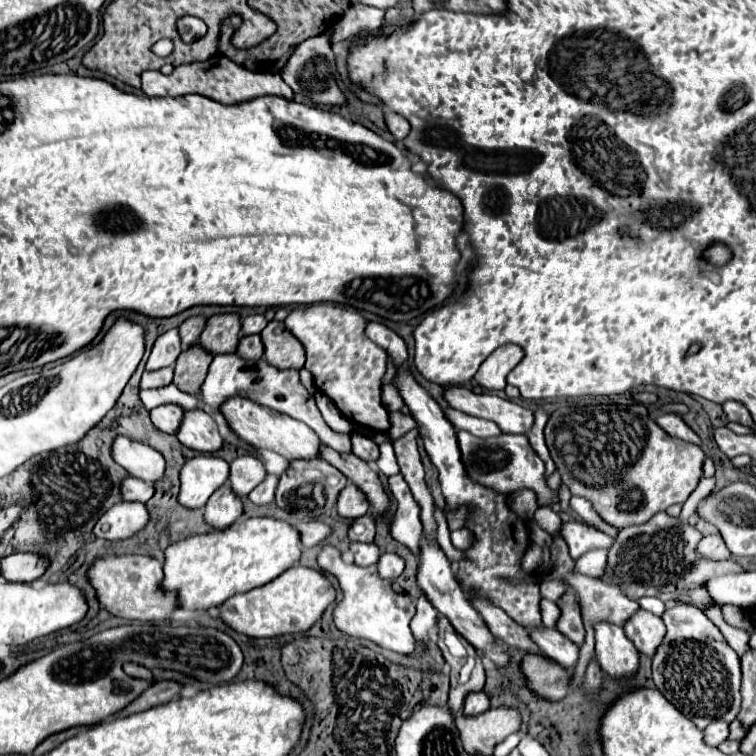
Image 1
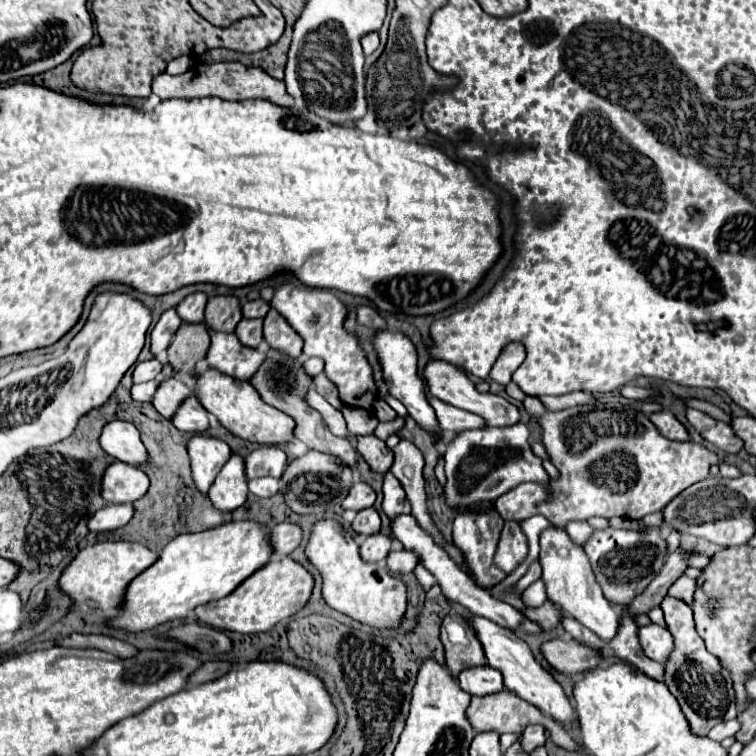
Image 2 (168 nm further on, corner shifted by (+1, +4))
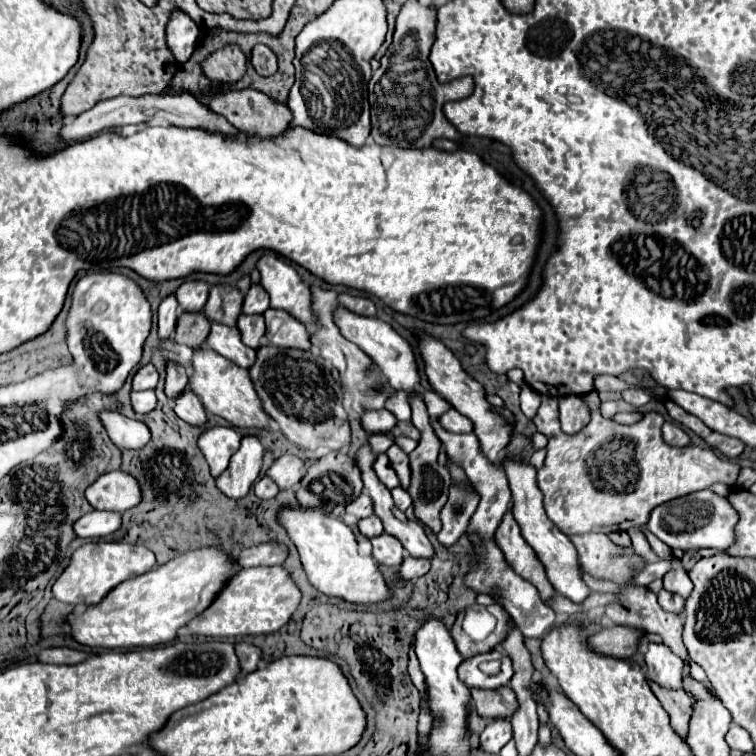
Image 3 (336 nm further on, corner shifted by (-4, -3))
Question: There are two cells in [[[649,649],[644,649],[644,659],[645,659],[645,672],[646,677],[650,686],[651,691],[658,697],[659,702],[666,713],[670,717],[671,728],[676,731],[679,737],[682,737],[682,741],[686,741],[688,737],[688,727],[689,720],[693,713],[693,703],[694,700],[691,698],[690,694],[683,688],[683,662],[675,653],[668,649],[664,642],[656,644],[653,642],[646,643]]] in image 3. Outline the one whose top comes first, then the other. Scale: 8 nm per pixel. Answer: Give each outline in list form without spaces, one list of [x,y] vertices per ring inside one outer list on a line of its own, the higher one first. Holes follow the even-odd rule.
[[[664,642],[646,643],[644,649],[645,672],[648,681],[657,683],[665,689],[683,688],[683,662],[668,649]]]
[[[651,681],[648,683],[663,709],[669,714],[671,728],[676,731],[679,737],[682,737],[682,741],[686,741],[694,700],[685,690],[665,689],[657,683]]]

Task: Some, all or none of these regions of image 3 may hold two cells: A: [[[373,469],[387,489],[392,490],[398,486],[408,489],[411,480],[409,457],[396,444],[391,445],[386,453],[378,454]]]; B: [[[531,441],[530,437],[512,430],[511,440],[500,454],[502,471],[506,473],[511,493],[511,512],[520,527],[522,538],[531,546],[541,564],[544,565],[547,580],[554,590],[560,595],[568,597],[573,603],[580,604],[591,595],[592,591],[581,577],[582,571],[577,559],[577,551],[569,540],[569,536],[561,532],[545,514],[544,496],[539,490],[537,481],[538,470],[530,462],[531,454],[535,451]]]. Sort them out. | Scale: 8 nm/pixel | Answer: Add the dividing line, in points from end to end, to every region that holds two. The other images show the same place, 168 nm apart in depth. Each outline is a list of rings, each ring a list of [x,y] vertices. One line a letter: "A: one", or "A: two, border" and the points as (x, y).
A: two, border (386, 453), (386, 457), (400, 485)
B: one

